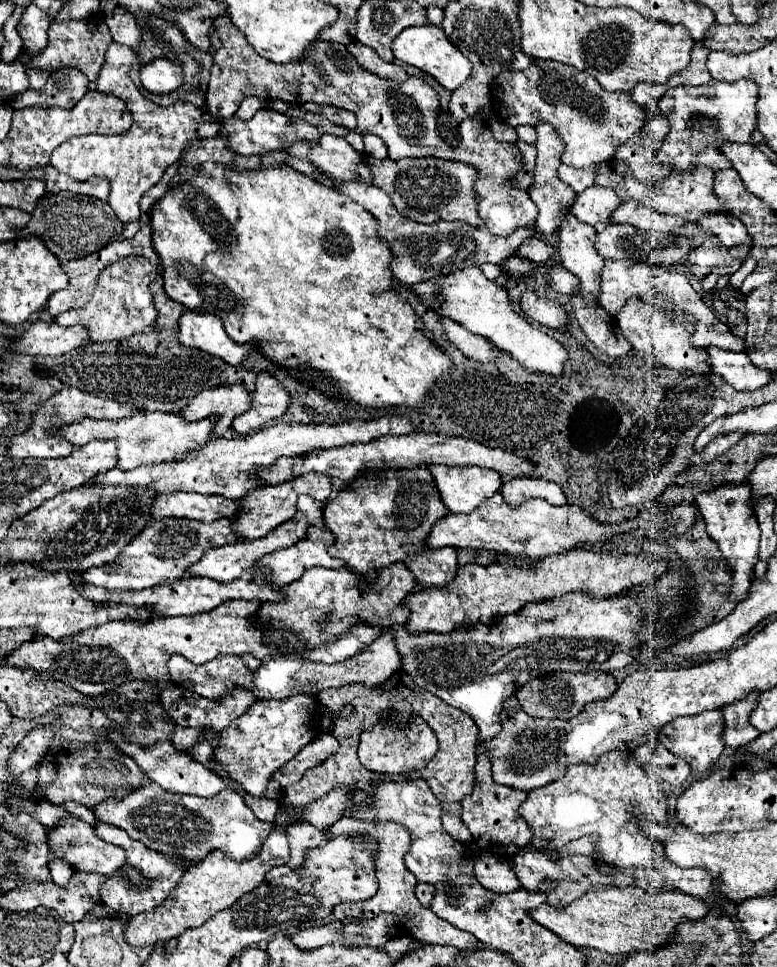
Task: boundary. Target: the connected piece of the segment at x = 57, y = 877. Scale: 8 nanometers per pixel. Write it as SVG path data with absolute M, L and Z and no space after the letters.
M50 861L48 863L48 867L50 867L50 873L52 873L52 881L58 885L58 887L68 887L68 883L70 883L70 877L72 877L72 873L70 873L70 865L66 865L64 861Z

